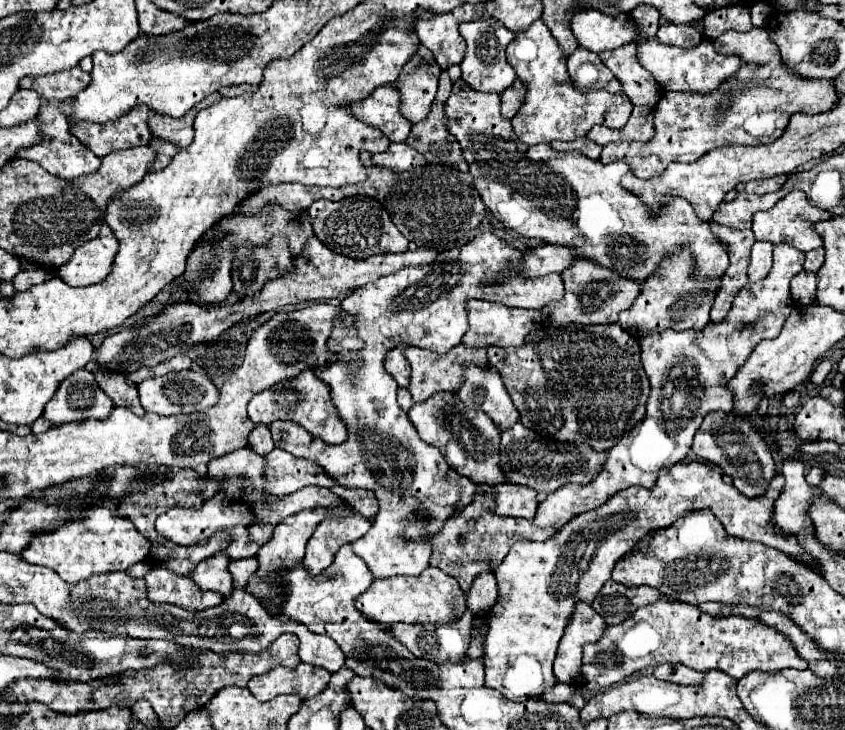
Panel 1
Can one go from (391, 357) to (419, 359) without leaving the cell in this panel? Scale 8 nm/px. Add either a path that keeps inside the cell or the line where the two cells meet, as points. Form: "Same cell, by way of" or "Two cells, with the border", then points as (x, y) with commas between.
Two cells, with the border (407, 347), (405, 349), (405, 355), (408, 359), (409, 367), (412, 367), (411, 382), (408, 387)

